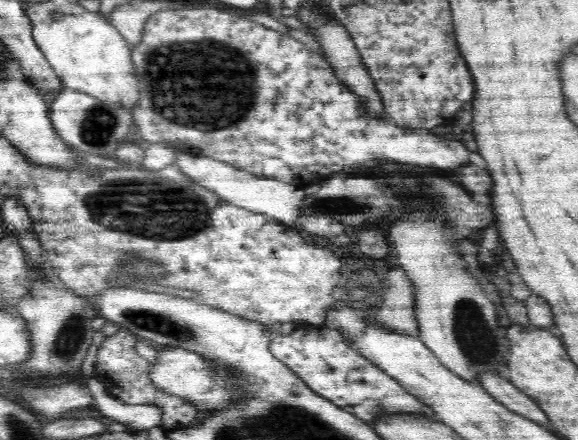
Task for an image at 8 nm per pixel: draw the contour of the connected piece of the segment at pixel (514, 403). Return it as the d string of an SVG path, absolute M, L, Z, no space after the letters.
M482 374L480 381L482 381L482 387L487 393L490 393L512 412L538 422L538 424L548 422L546 414L536 404L532 404L532 400L528 400L528 396L524 396L524 392L520 392L516 386L512 386L507 376Z

